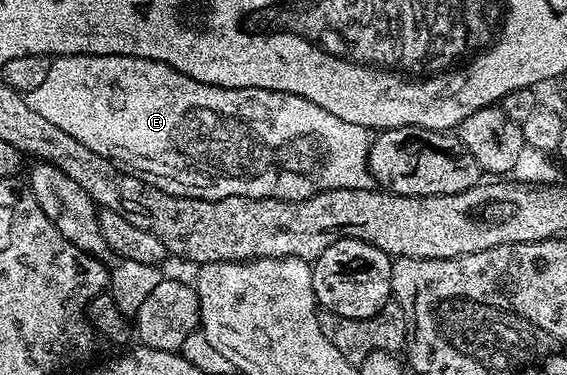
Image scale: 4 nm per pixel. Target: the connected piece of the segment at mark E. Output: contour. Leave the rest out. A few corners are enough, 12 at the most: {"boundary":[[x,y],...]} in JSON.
{"boundary":[[69,53],[26,96],[170,195],[370,189],[302,95]]}

